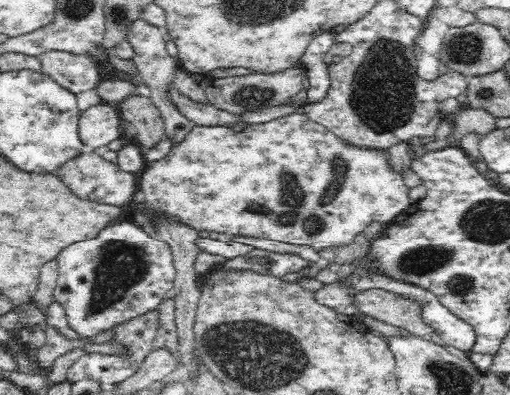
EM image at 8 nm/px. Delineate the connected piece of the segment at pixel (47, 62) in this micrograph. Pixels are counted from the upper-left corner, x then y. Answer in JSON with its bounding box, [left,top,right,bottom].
[38,51,101,94]

